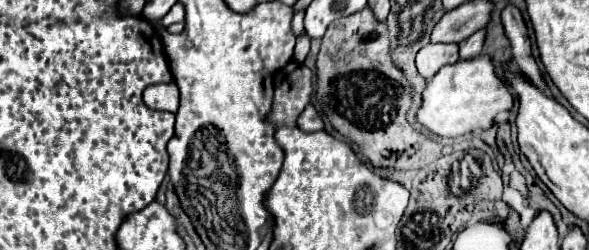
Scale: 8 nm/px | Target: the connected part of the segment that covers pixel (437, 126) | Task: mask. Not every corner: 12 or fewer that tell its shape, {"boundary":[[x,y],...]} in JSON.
{"boundary":[[488,55],[442,67],[416,119],[456,139],[514,105]]}

